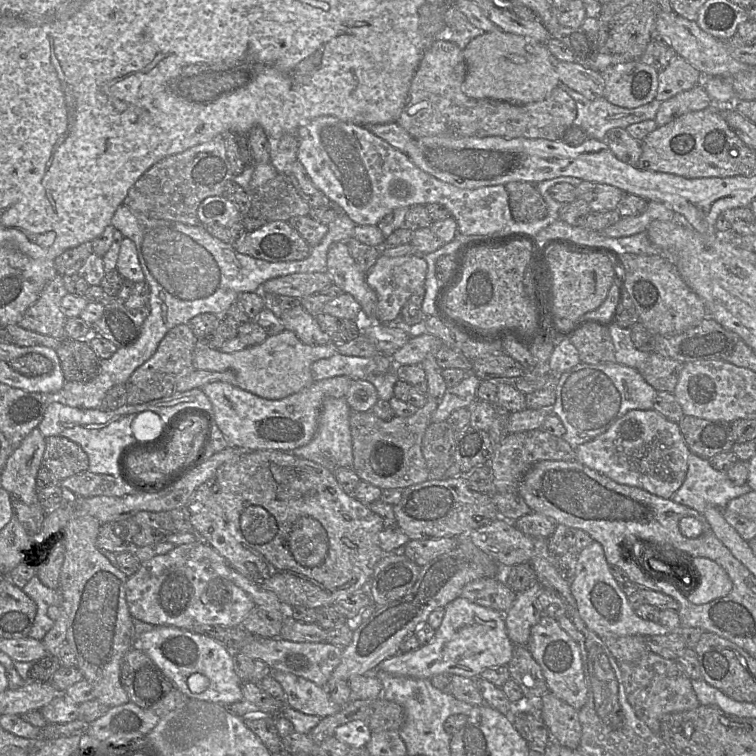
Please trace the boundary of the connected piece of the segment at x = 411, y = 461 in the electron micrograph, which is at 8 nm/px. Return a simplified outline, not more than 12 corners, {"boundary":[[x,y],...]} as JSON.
{"boundary":[[439,402],[389,421],[349,417],[360,480],[404,489],[429,479],[422,439]]}

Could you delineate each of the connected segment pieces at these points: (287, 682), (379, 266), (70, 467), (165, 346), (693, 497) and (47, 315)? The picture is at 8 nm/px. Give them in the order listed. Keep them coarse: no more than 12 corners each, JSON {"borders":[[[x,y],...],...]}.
{"borders":[[[273,670],[286,707],[320,718],[342,708],[326,687]],[[380,254],[366,273],[376,320],[396,323],[424,287],[422,255]],[[45,438],[42,466],[59,483],[87,471],[89,460],[77,443]],[[169,330],[126,381],[127,404],[172,395],[195,369],[197,336]],[[691,453],[671,499],[703,515],[750,491]],[[62,275],[45,286],[17,324],[58,340],[66,339],[67,293]]]}

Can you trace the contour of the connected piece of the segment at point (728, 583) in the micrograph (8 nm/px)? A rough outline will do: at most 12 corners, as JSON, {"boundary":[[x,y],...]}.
{"boundary":[[689,561],[687,596],[702,605],[727,596],[732,581],[716,562]]}

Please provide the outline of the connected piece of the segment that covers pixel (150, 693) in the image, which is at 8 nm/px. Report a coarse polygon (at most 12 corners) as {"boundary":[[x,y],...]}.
{"boundary":[[132,647],[122,659],[129,701],[147,709],[173,688],[157,665]]}

